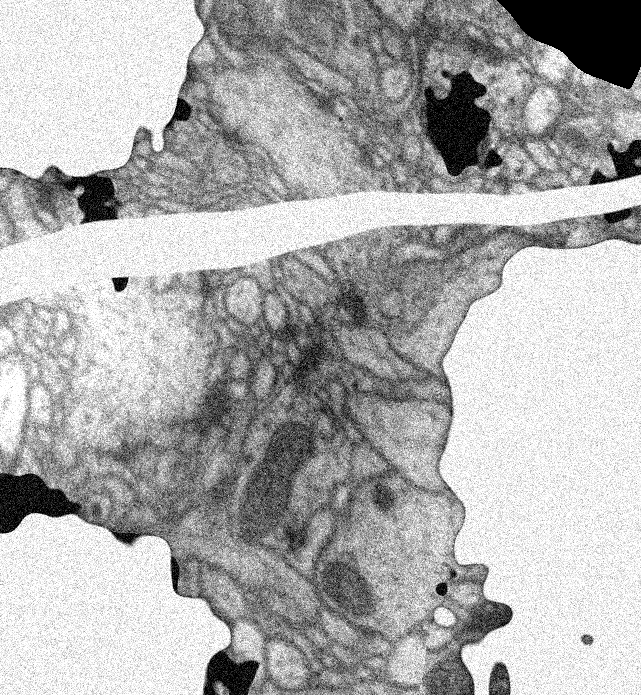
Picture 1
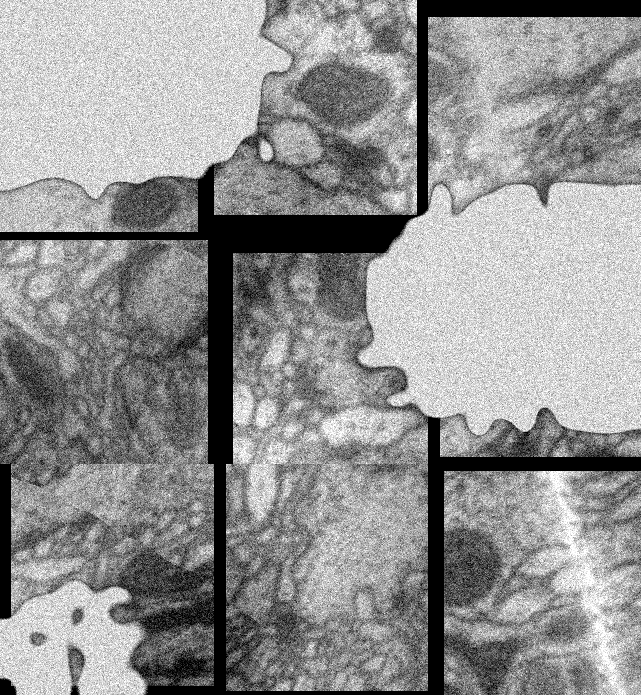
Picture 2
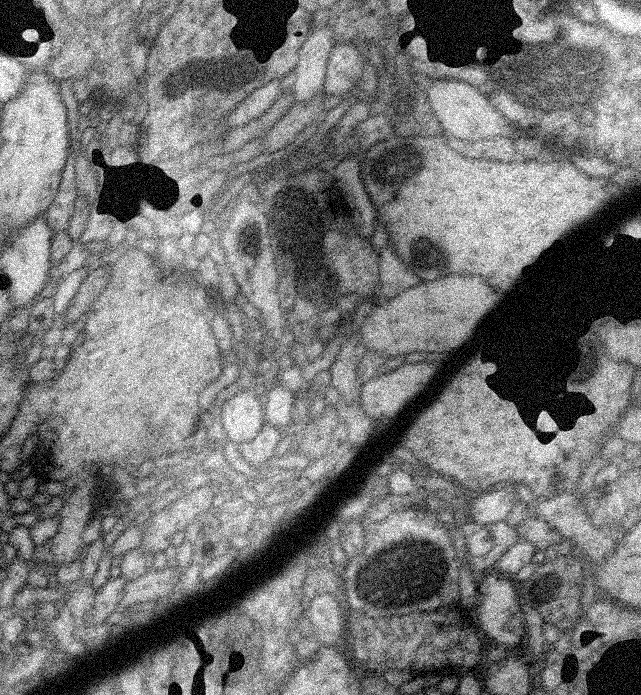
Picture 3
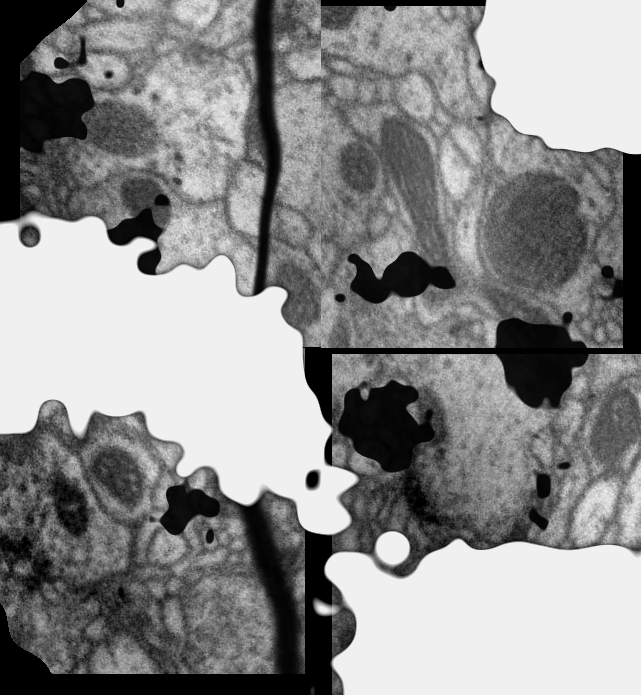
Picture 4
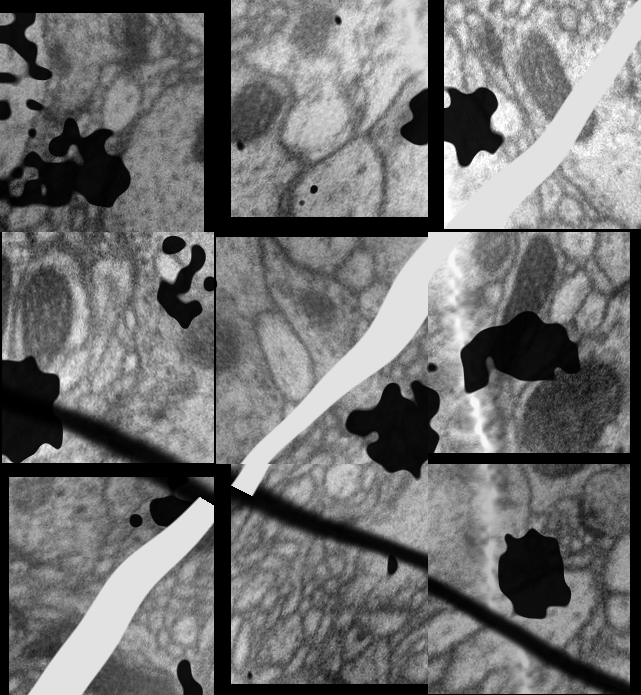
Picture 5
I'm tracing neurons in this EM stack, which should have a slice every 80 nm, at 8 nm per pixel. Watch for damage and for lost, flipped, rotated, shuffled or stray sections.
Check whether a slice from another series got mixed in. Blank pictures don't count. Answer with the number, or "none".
none

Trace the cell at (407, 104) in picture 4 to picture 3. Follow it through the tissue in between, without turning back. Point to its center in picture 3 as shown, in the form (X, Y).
(344, 64)

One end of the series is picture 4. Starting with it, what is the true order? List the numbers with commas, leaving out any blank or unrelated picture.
4, 5, 2, 1, 3

